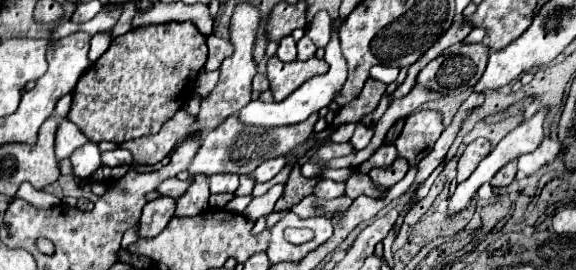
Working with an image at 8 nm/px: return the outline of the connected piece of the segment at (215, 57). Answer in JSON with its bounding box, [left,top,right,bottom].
[204,34,232,70]

